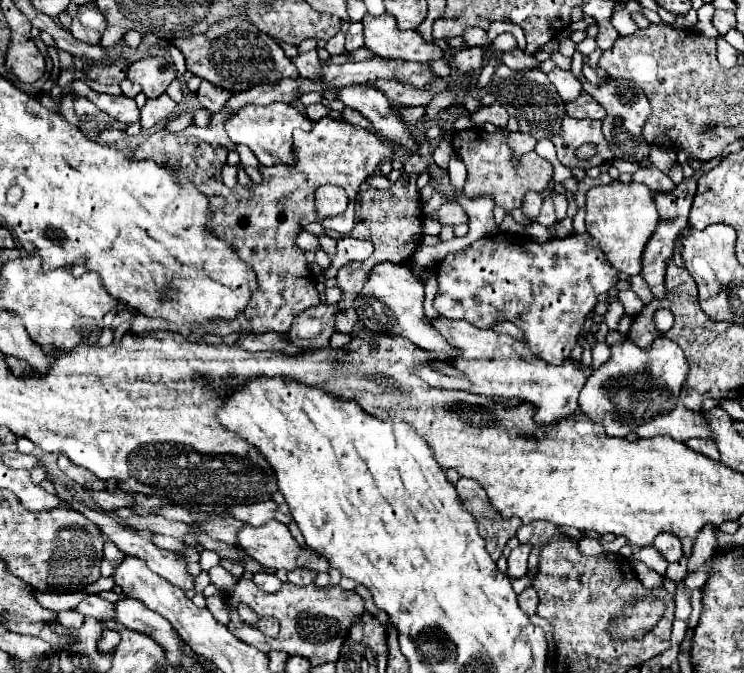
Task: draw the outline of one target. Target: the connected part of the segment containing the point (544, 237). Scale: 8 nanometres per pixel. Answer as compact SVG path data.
M538 223L528 225L528 227L526 227L526 235L530 235L534 241L548 241L548 239L552 237L550 229L546 229L546 227L538 225Z

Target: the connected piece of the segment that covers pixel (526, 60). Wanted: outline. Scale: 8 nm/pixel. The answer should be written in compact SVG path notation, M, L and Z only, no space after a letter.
M514 49L514 51L508 51L508 53L500 53L500 61L506 63L510 69L532 69L532 67L540 67L540 63L536 61L534 55L528 55L528 53L522 53L520 49Z

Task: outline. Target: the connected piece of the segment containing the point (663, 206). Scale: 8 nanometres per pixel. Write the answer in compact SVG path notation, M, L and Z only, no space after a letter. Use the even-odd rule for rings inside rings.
M686 179L682 181L680 185L676 185L672 191L668 193L656 193L654 195L654 201L656 201L656 207L658 207L658 213L660 213L660 221L658 221L658 227L652 235L652 239L648 241L646 249L644 249L644 255L642 255L642 277L644 281L648 283L652 295L656 299L664 299L664 273L666 273L666 265L668 265L668 259L672 257L672 249L674 249L674 241L678 237L678 233L688 227L688 211L692 207L692 199L694 199L694 193L696 193L697 182L692 179Z

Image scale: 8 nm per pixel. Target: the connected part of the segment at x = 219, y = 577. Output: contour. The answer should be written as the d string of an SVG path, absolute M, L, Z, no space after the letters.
M216 565L216 567L212 567L212 569L208 571L208 575L210 575L210 581L218 587L218 591L224 591L224 593L232 591L232 587L234 587L234 577L232 577L224 567Z

